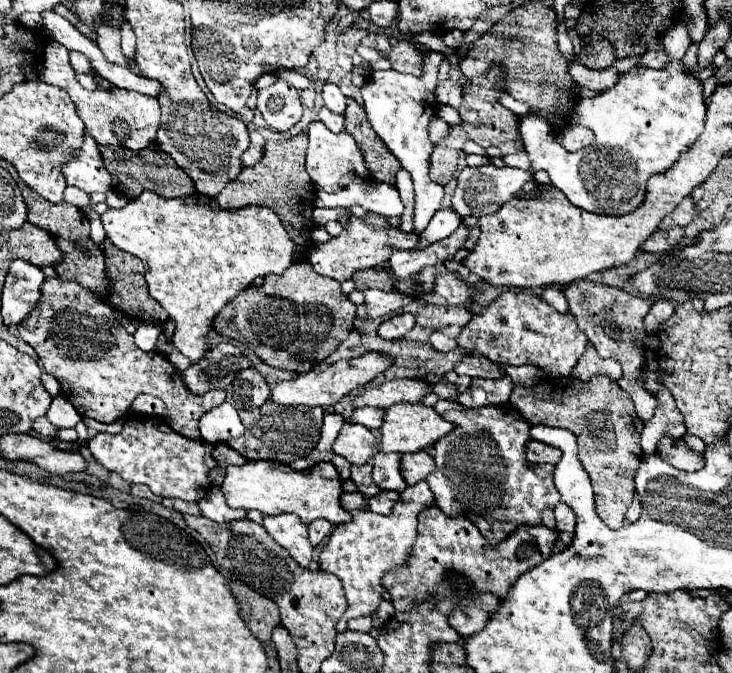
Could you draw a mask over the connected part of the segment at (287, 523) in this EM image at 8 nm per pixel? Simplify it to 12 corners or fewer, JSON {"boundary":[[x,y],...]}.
{"boundary":[[297,515],[265,517],[263,527],[299,565],[311,563],[313,545]]}

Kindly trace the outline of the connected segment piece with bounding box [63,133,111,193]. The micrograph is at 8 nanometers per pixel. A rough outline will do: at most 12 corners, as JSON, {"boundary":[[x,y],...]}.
{"boundary":[[89,133],[79,159],[63,167],[67,185],[107,193],[111,175]]}

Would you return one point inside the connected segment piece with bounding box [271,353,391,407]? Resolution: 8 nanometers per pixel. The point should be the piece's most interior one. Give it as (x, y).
(324, 388)

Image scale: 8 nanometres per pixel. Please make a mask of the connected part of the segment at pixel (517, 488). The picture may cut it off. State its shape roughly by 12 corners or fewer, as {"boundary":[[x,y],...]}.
{"boundary":[[511,407],[447,411],[427,477],[489,545],[559,503]]}

